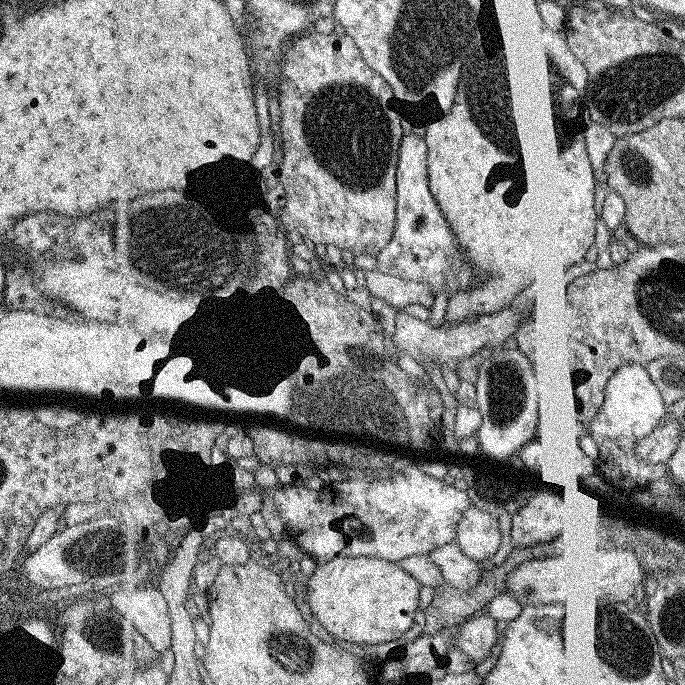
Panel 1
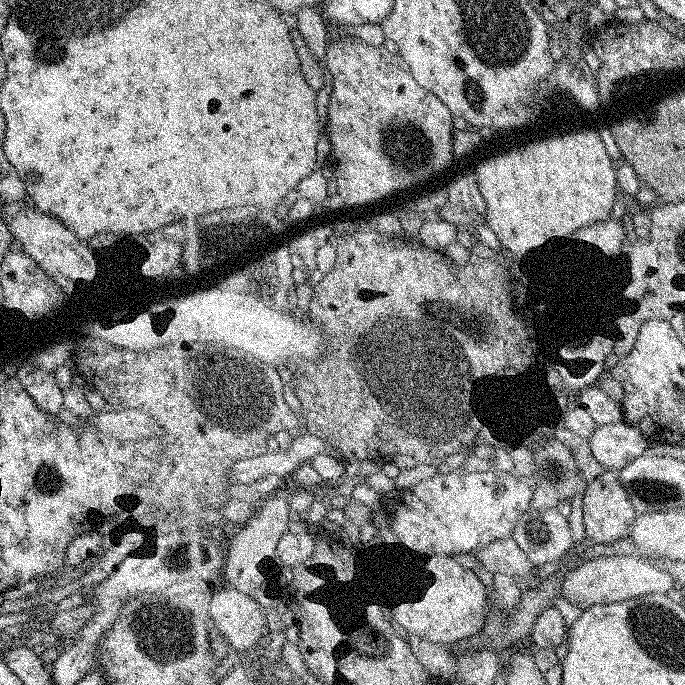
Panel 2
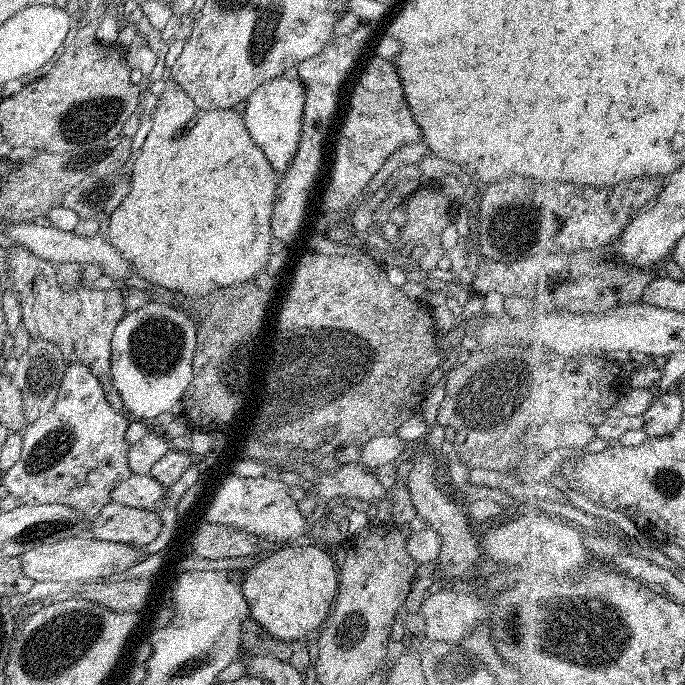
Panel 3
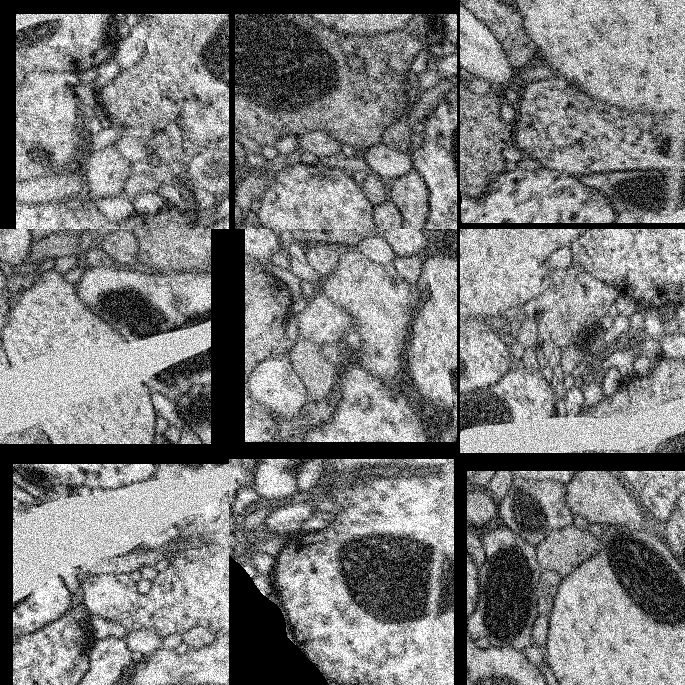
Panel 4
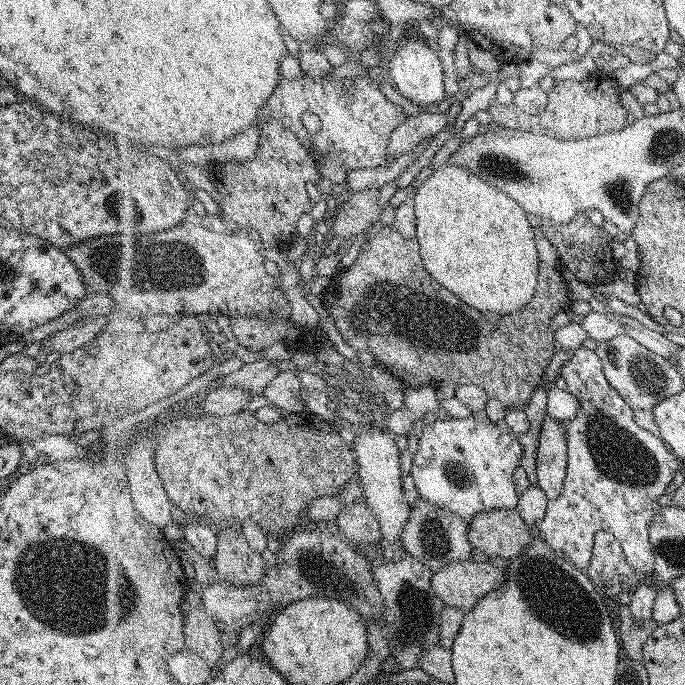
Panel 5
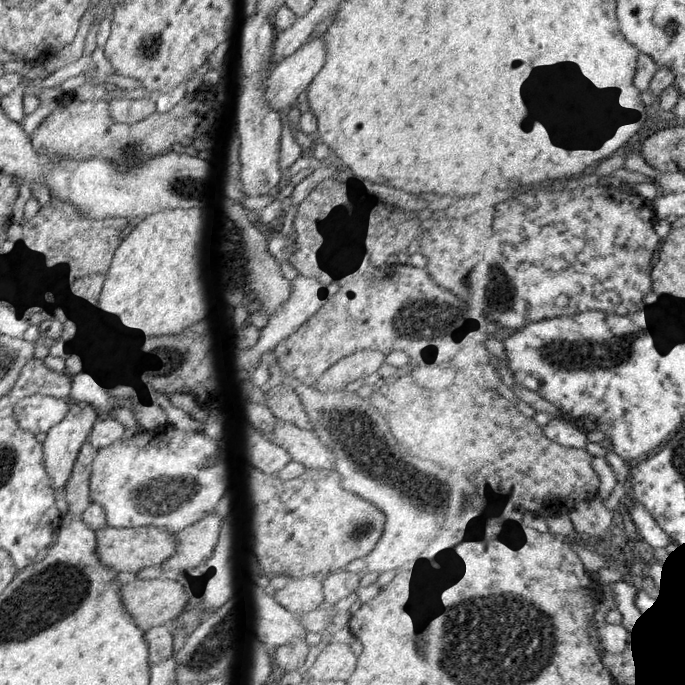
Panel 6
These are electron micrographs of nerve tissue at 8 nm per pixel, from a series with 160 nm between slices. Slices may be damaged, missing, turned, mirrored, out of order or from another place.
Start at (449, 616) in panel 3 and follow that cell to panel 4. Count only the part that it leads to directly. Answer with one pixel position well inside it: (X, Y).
(323, 320)

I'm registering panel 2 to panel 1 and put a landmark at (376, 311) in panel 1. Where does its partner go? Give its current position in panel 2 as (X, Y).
(429, 256)

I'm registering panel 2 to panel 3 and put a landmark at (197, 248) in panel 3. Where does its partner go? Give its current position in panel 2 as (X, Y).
(528, 214)

